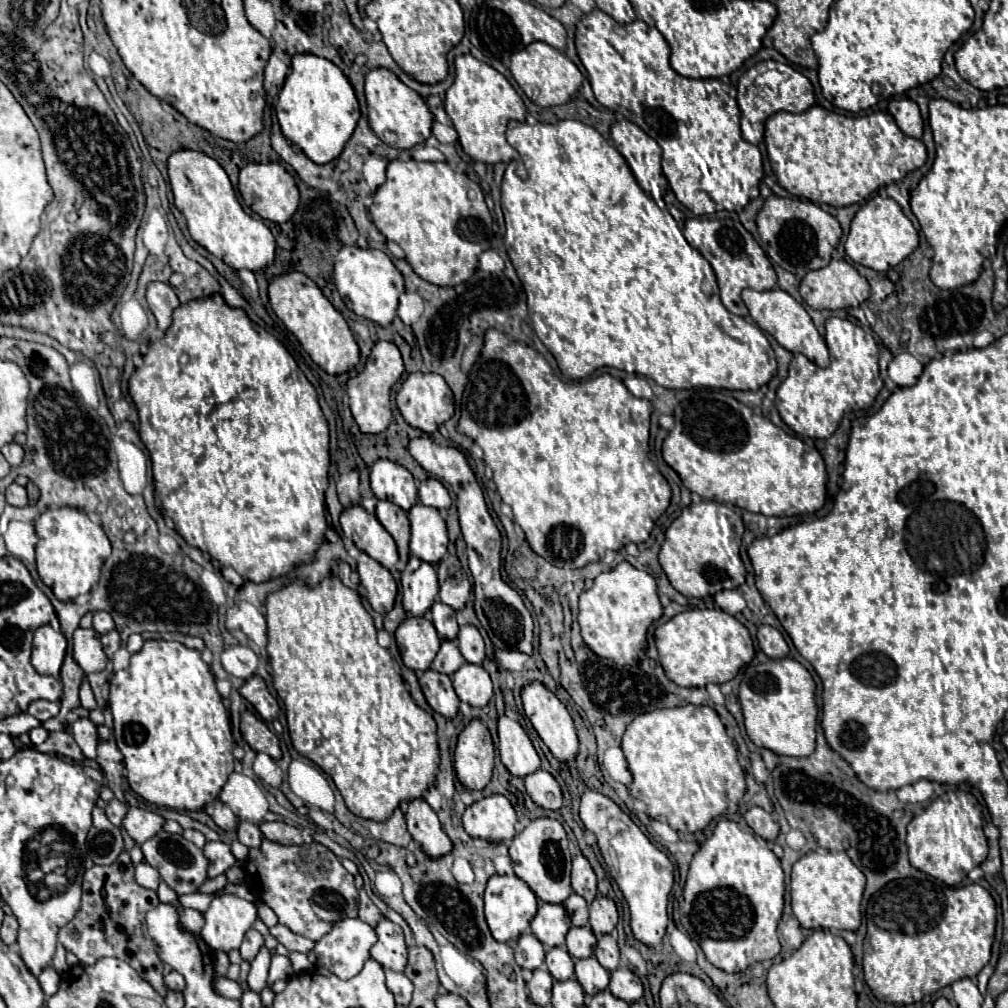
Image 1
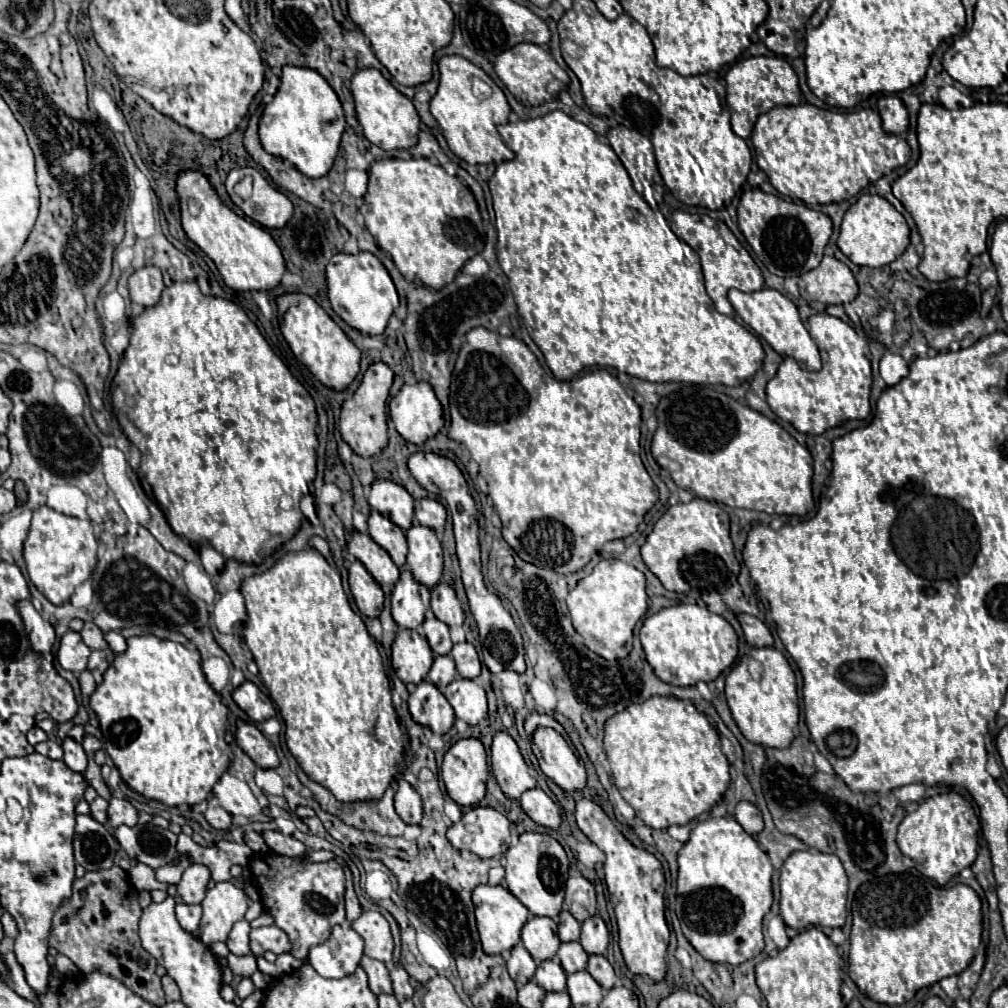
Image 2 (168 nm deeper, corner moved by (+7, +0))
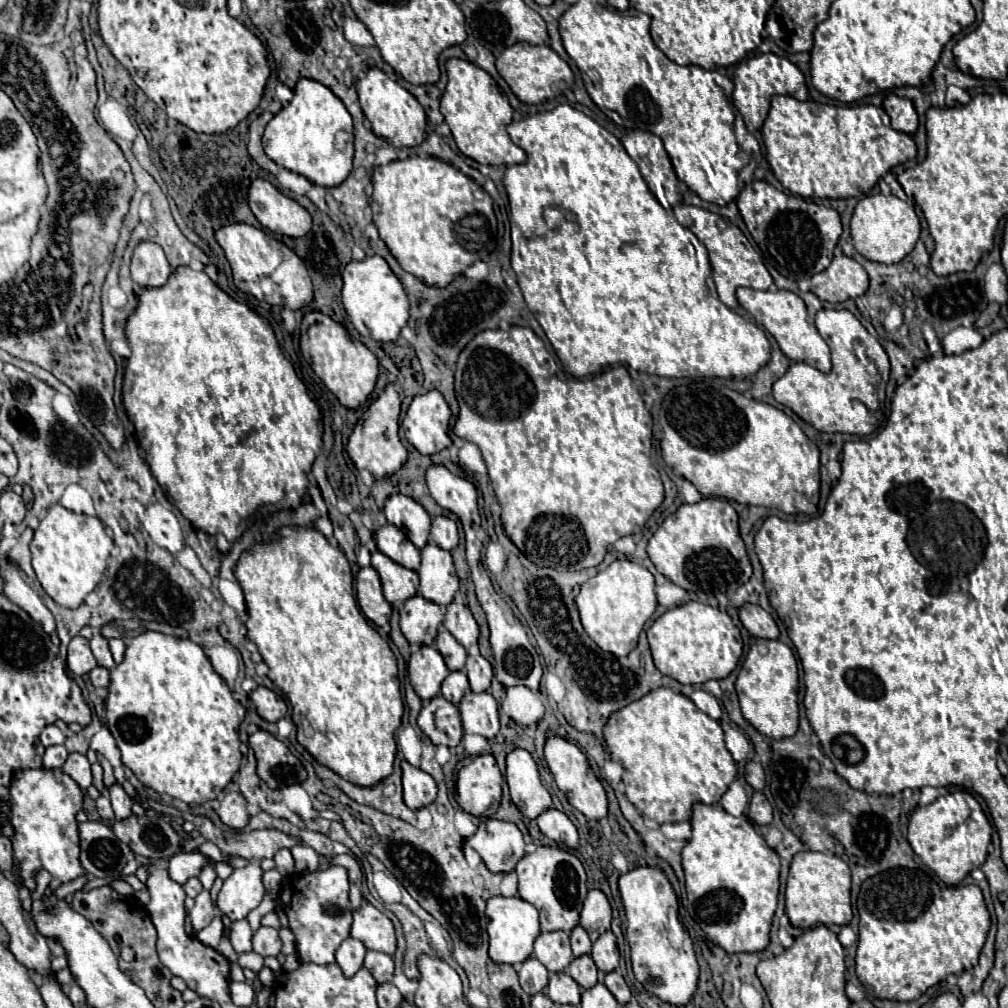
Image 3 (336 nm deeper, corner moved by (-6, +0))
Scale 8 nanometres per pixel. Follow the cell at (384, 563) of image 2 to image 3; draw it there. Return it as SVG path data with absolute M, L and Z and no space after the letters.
M375 551L371 555L371 565L381 577L383 583L383 595L389 603L405 601L417 593L419 587L419 575L417 571L411 571L395 561L391 561L381 551Z

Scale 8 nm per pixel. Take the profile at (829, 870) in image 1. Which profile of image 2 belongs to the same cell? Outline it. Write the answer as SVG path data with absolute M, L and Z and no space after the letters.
M794 851L780 869L780 917L788 927L808 925L842 927L846 921L848 877L836 855L820 851Z

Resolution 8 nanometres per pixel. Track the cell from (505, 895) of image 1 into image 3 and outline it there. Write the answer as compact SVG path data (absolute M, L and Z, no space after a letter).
M491 897L487 901L487 933L489 933L489 957L495 963L521 963L533 951L533 941L539 935L539 913L521 897Z

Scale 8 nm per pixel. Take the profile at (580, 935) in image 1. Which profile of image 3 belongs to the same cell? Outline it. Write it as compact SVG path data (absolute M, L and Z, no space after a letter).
M591 955L575 957L571 961L571 965L567 967L567 973L581 985L581 989L589 989L591 985L595 985L599 981L599 969L597 969L595 961L591 959Z

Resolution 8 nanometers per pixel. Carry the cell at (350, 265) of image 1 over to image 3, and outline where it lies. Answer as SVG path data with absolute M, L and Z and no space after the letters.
M379 255L367 257L363 261L349 261L343 271L343 305L349 315L349 321L363 335L363 327L369 329L371 337L377 341L395 341L399 337L401 327L409 319L409 299L407 293L397 279L397 275L389 269L387 261Z

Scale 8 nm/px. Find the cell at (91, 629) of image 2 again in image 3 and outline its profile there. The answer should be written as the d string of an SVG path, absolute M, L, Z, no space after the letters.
M95 631L95 633L93 633L91 649L93 649L93 655L95 655L95 659L97 659L99 665L103 665L103 667L107 667L107 669L113 669L113 667L115 667L113 655L111 655L109 645L107 645L107 639L101 635L101 631Z

